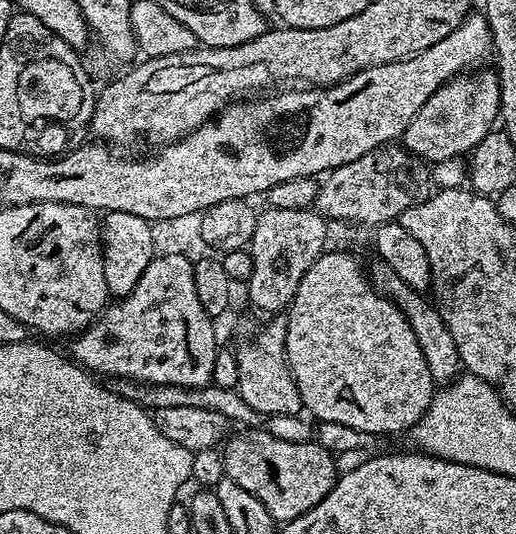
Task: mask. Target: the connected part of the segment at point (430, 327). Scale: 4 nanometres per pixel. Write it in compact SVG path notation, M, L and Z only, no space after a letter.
M379 257L374 261L375 263L368 267L369 281L378 290L379 295L392 300L402 310L408 325L412 325L412 333L416 333L416 341L420 341L424 361L428 361L428 373L432 373L435 384L445 385L454 382L463 370L463 365L460 353L456 349L456 341L452 341L452 333L448 333L448 325L444 325L444 317L440 317L437 307L423 292L405 284L392 266Z

